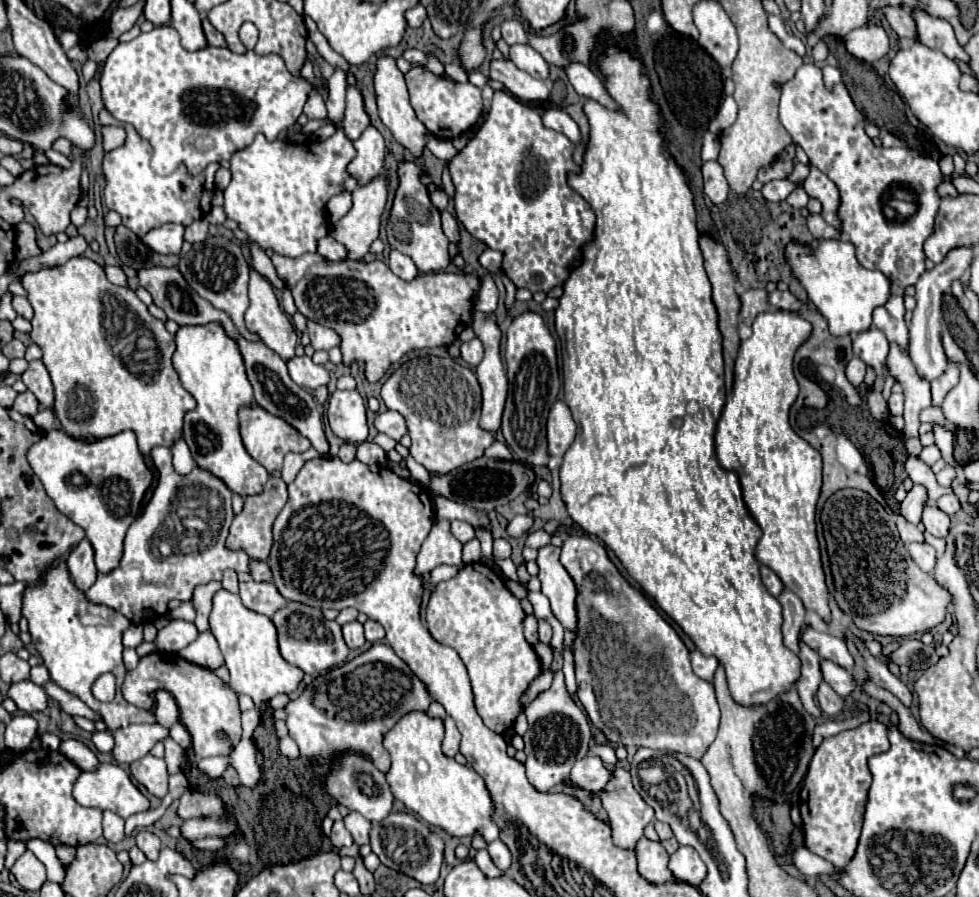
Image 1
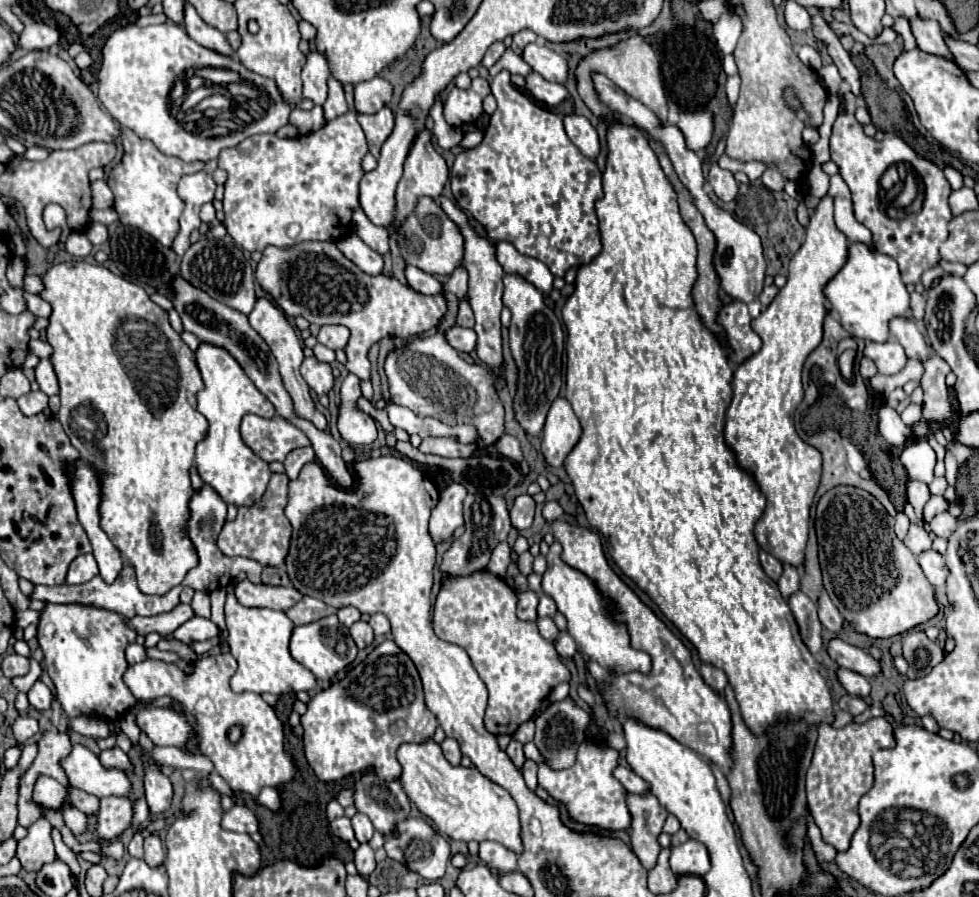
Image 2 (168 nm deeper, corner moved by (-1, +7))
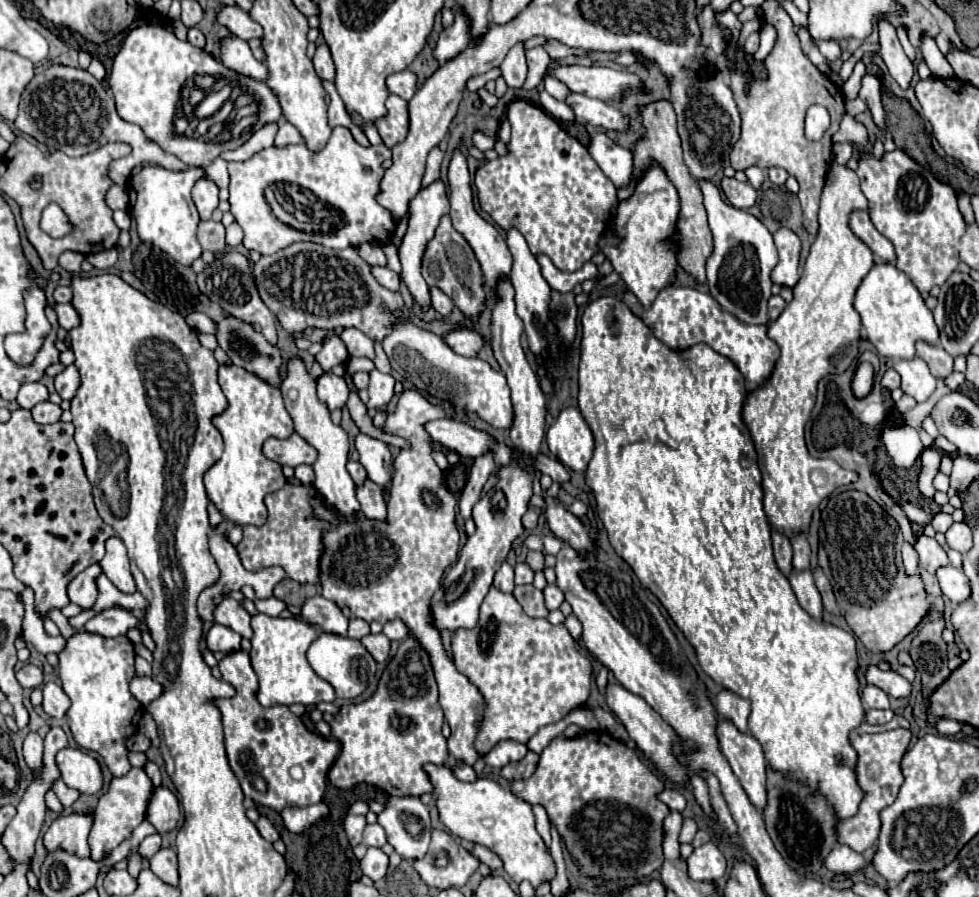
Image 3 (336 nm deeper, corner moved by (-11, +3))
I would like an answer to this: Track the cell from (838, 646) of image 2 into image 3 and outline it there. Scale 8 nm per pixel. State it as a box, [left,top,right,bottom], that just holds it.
[865,665,911,697]

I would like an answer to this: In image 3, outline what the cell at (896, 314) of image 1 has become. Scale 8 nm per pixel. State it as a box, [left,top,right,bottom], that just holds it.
[917,341,953,381]

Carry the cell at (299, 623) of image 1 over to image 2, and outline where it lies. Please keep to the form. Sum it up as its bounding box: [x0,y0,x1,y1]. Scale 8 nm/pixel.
[291,615,359,681]

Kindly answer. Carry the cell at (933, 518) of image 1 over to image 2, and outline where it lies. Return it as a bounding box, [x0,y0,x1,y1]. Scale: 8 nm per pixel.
[929,511,957,537]

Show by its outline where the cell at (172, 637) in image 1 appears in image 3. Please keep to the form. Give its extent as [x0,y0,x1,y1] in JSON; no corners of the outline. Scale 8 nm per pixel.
[205,625,241,653]

